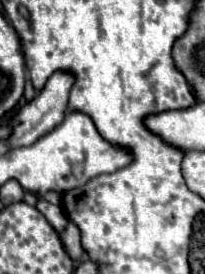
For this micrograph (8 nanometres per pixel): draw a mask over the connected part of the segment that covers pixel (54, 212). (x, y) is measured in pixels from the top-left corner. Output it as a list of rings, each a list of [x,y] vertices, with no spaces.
[[[39,199],[37,201],[37,207],[39,207],[39,211],[45,215],[45,219],[49,219],[49,223],[61,233],[63,231],[63,227],[69,223],[67,221],[67,215],[63,213],[63,209],[59,207],[59,205],[51,205],[51,203],[47,203],[45,199]]]

